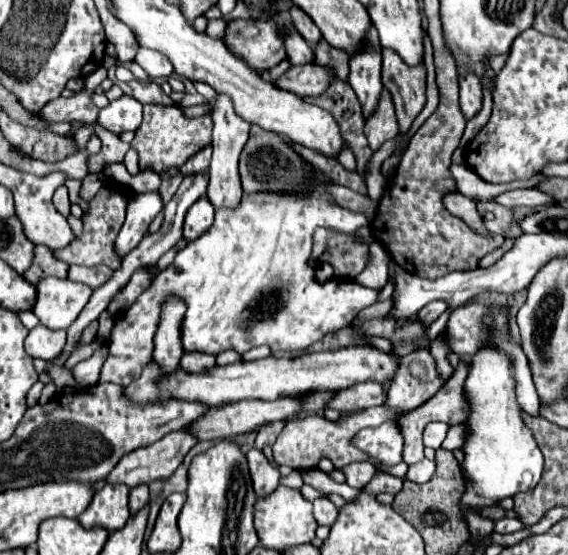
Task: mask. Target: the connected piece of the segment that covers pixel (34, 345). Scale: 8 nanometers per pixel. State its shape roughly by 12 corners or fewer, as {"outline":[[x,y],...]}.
{"outline":[[39,324],[25,338],[25,352],[53,360],[67,344],[65,330]]}

